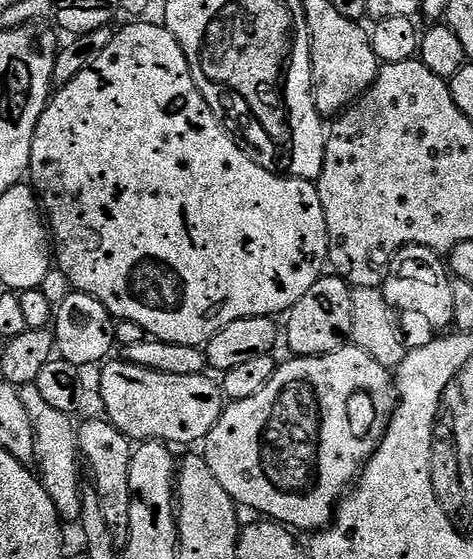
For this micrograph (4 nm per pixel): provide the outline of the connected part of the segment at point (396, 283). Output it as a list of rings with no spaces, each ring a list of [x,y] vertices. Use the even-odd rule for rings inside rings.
[[[404,246],[396,252],[381,288],[386,302],[395,311],[403,341],[411,348],[429,344],[455,321],[451,287],[453,278],[449,273],[448,263],[439,258],[442,257],[438,250],[430,250],[424,246]]]

